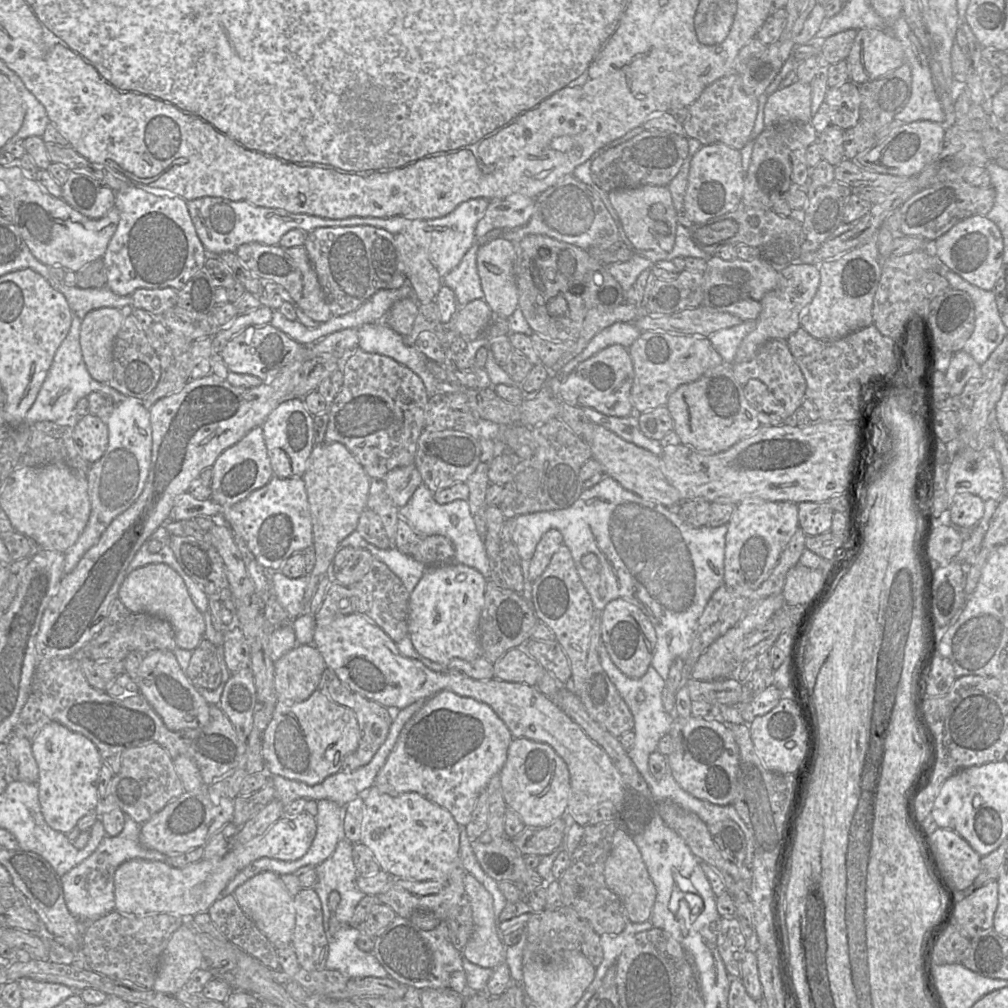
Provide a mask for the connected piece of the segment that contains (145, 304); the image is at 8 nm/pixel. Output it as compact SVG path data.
M173 288L137 289L132 295L132 308L143 309L155 318L160 318L167 310L176 306L177 293Z

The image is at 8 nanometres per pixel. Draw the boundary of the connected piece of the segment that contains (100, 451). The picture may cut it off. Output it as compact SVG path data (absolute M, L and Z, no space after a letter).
M91 413L76 418L73 422L73 440L80 455L92 464L98 461L107 449L107 424Z

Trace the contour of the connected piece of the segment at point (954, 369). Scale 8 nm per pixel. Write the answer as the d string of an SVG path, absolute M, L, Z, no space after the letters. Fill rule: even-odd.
M961 350L952 355L945 379L950 395L959 397L971 379L982 379L981 365L970 354Z

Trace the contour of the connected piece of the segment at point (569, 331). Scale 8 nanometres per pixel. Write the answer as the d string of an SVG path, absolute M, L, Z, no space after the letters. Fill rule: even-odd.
M531 234L516 244L515 279L519 308L529 326L542 337L553 341L576 341L583 328L587 312L591 309L610 311L625 303L625 290L608 272L607 266L590 256L587 249L558 241L546 235ZM554 296L563 296L568 303L566 316L552 317L546 310L547 302Z

